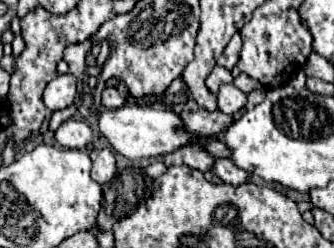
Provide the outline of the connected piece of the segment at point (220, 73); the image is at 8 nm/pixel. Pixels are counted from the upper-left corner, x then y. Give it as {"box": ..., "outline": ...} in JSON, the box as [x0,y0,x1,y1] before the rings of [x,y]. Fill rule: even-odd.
{"box":[205,66,233,94],"outline":[[[215,66],[213,72],[211,72],[211,74],[207,76],[207,80],[205,80],[207,88],[209,88],[213,94],[217,94],[219,86],[221,86],[221,84],[227,84],[227,82],[233,82],[233,76],[231,76],[231,72],[229,72],[227,68],[223,68],[223,66]]]}

